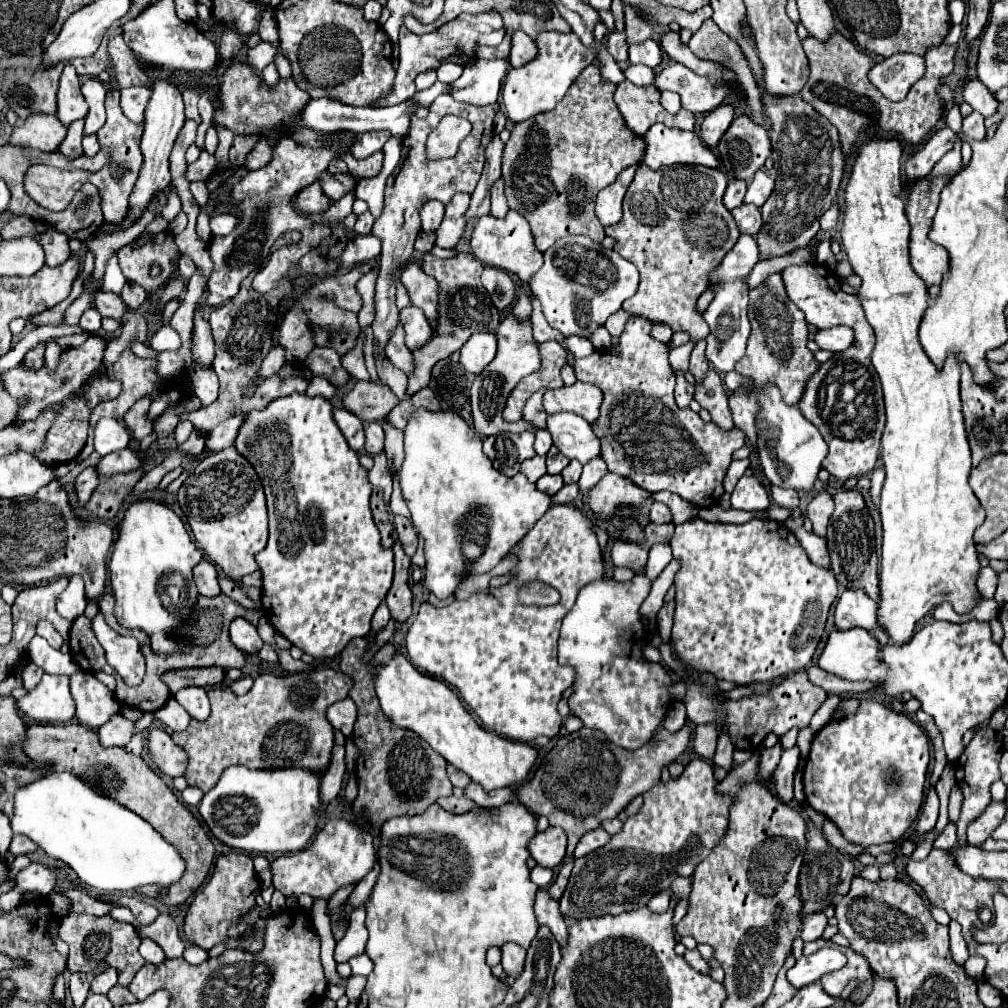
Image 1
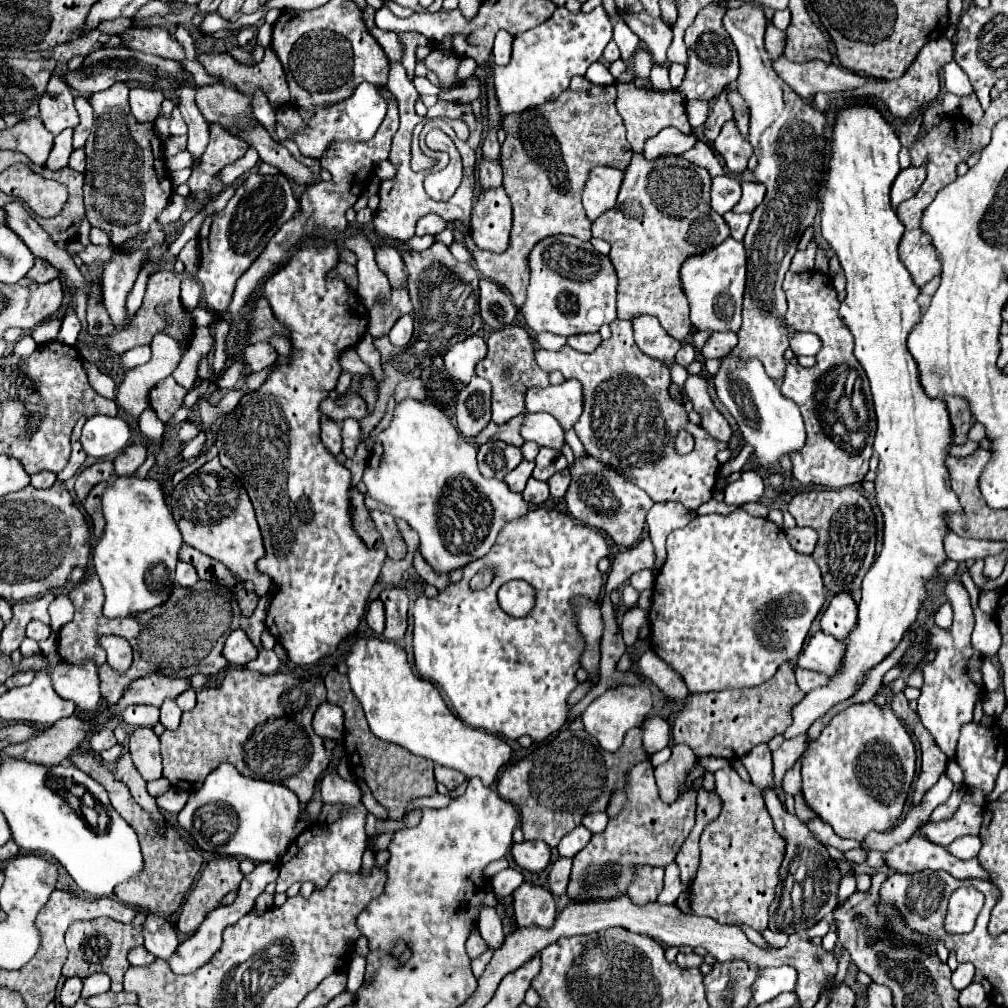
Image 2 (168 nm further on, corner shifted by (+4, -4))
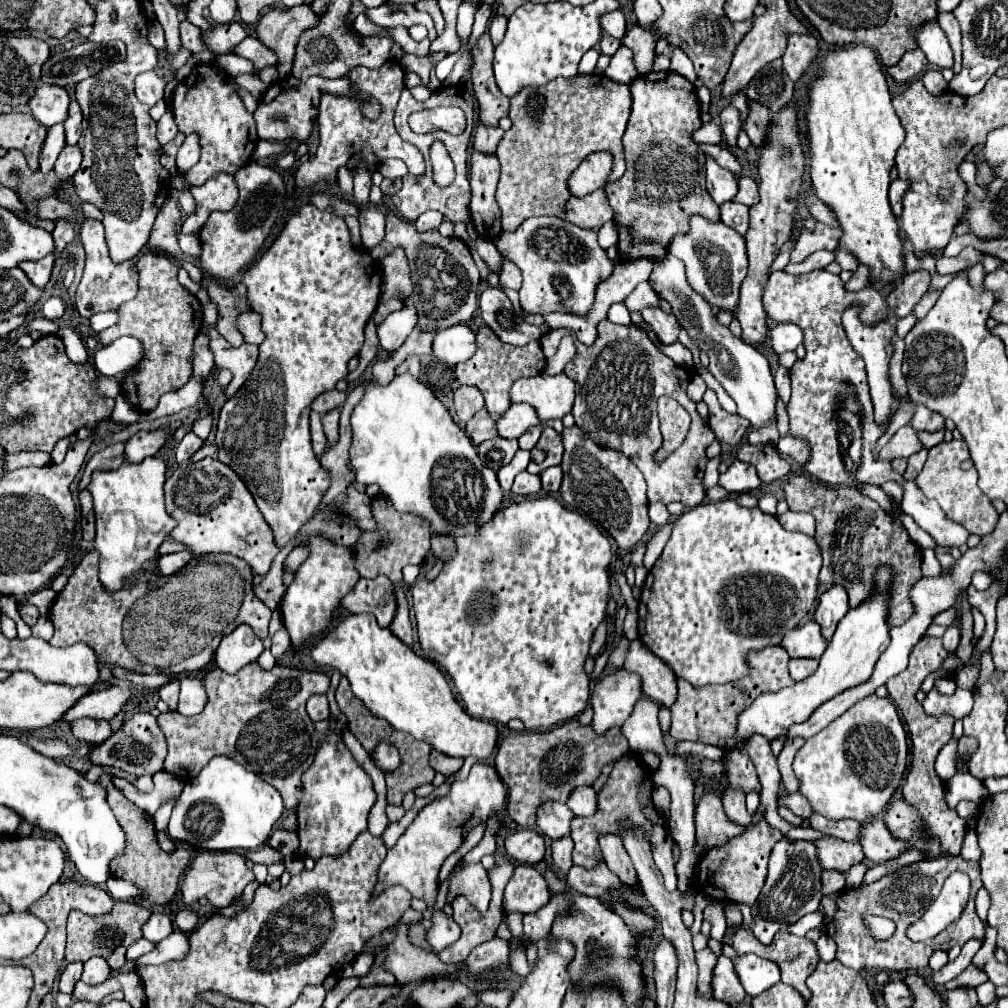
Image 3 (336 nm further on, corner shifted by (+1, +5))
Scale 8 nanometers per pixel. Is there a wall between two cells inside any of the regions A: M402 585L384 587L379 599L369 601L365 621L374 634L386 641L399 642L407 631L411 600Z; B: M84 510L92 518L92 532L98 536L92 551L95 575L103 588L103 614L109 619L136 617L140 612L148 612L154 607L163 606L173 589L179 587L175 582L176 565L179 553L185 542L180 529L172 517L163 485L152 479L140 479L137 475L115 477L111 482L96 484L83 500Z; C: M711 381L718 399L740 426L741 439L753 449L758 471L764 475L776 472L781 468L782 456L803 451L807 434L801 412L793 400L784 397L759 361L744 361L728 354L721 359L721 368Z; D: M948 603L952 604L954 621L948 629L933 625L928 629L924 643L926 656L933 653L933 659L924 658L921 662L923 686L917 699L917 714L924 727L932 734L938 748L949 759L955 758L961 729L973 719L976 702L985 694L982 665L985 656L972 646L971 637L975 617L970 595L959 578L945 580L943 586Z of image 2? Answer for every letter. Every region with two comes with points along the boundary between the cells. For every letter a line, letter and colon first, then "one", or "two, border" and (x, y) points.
A: two, border (379, 598), (384, 608), (384, 627), (381, 635)
B: two, border (112, 482), (101, 496), (101, 512), (105, 519), (105, 525), (99, 536)
C: one
D: one

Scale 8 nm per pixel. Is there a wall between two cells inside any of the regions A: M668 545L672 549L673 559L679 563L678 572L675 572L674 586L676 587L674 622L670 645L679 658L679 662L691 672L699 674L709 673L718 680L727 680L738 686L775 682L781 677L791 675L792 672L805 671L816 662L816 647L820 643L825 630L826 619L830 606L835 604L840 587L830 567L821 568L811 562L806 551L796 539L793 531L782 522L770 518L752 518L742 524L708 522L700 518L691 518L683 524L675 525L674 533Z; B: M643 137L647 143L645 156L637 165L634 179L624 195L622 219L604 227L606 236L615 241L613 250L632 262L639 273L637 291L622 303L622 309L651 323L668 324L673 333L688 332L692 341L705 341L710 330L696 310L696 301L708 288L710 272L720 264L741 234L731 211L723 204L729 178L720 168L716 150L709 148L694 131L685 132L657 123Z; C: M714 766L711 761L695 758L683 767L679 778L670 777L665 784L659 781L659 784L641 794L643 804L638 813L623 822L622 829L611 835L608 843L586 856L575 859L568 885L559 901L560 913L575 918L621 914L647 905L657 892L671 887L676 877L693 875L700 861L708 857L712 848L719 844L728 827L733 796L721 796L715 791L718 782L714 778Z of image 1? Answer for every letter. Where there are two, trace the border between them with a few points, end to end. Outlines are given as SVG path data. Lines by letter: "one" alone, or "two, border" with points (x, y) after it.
A: one
B: two, border (641, 163), (652, 169), (673, 164), (700, 164), (719, 168)
C: one

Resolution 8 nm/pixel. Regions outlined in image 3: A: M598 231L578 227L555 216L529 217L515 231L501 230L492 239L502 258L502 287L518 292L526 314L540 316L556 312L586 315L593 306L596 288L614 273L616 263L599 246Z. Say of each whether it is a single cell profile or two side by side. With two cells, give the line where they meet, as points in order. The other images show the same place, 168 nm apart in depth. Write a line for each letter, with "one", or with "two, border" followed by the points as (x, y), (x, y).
A: two, border (503, 257), (512, 262), (519, 270), (521, 284), (518, 291)

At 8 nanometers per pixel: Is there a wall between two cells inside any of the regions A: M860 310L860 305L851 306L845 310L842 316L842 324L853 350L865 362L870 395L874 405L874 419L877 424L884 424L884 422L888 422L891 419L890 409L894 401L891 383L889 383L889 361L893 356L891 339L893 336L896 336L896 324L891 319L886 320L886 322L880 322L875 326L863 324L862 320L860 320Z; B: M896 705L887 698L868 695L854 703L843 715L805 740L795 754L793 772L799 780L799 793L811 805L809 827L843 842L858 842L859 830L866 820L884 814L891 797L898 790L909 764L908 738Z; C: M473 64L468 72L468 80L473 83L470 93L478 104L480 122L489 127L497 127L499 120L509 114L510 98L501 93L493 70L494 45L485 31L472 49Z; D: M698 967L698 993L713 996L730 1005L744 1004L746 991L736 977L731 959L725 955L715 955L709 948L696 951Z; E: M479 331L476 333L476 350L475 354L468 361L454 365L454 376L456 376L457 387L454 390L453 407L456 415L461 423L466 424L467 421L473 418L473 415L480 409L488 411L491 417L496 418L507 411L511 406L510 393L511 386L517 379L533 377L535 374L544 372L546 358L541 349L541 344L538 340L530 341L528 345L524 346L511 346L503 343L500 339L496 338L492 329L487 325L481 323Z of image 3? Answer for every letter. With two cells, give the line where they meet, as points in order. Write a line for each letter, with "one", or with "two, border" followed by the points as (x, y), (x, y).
A: one
B: two, border (812, 812), (822, 814), (827, 818), (853, 818), (861, 823)
C: one
D: two, border (717, 957), (708, 980), (712, 995)
E: two, border (457, 385), (466, 384), (473, 386), (482, 396), (484, 407)

